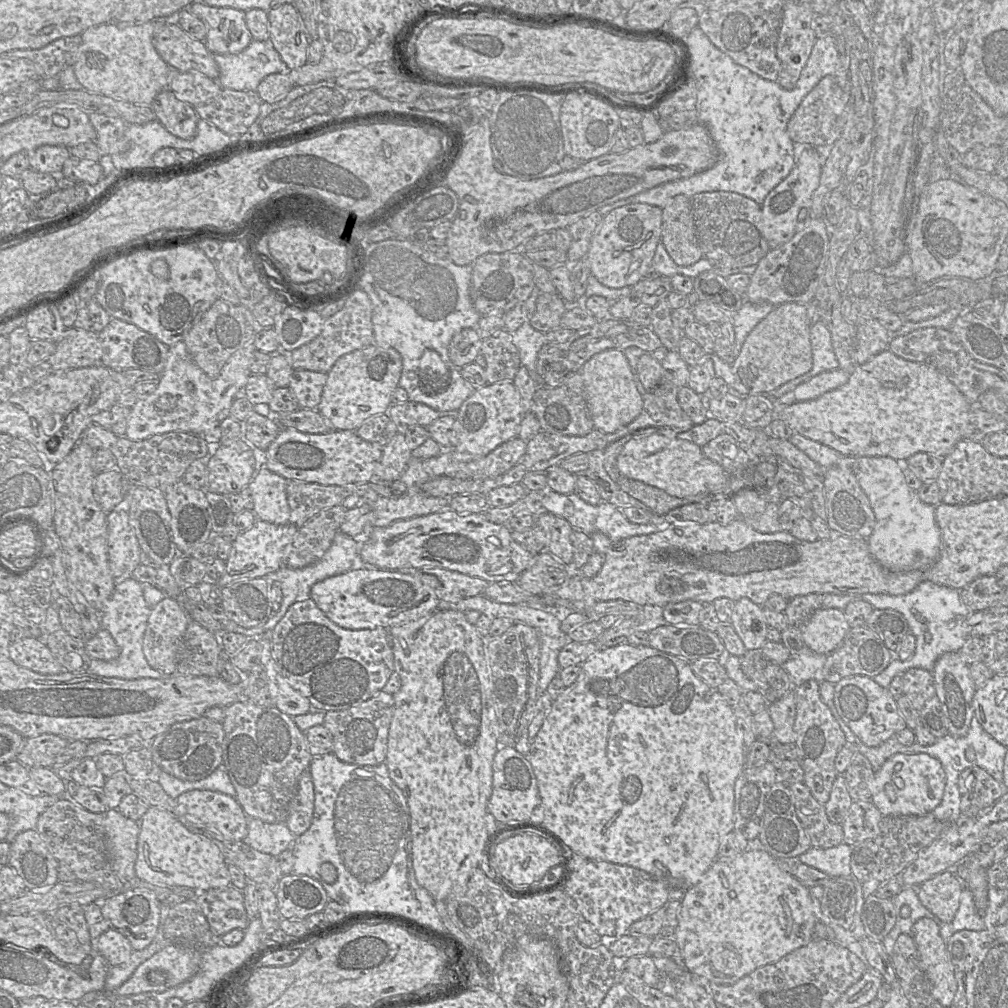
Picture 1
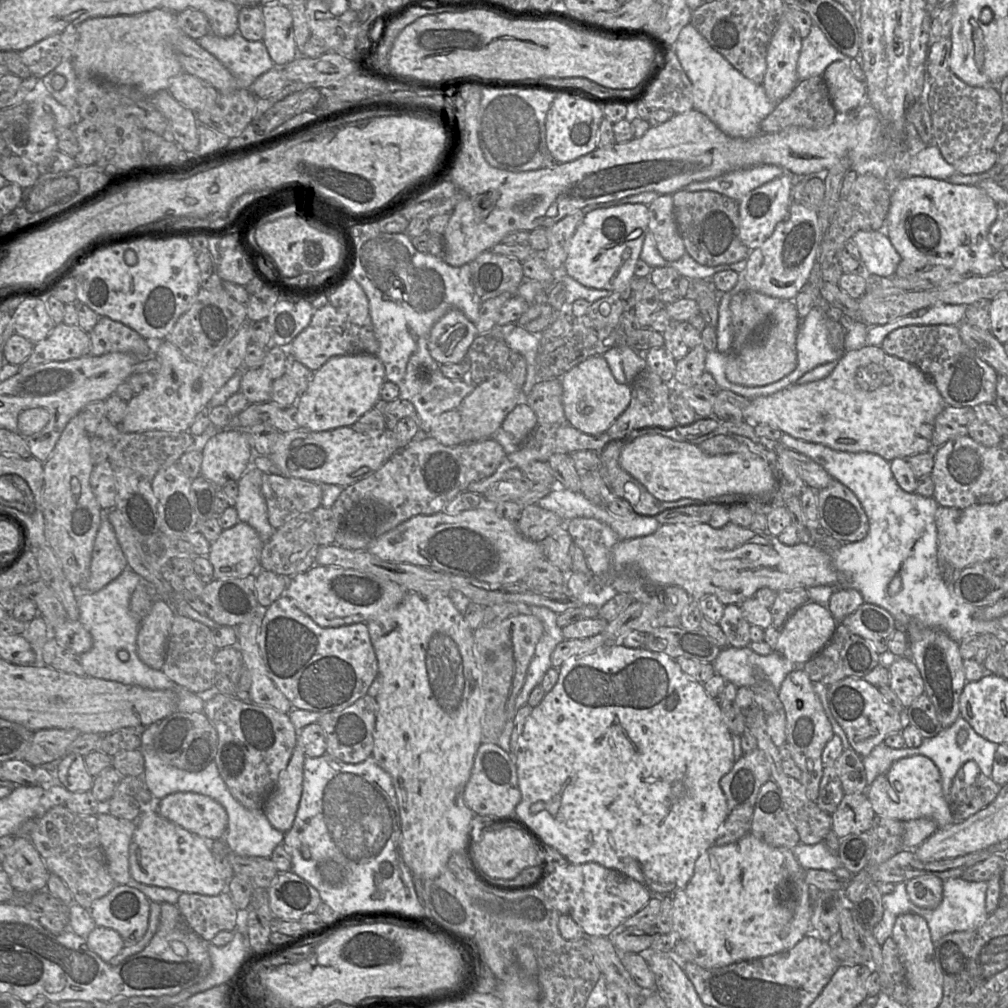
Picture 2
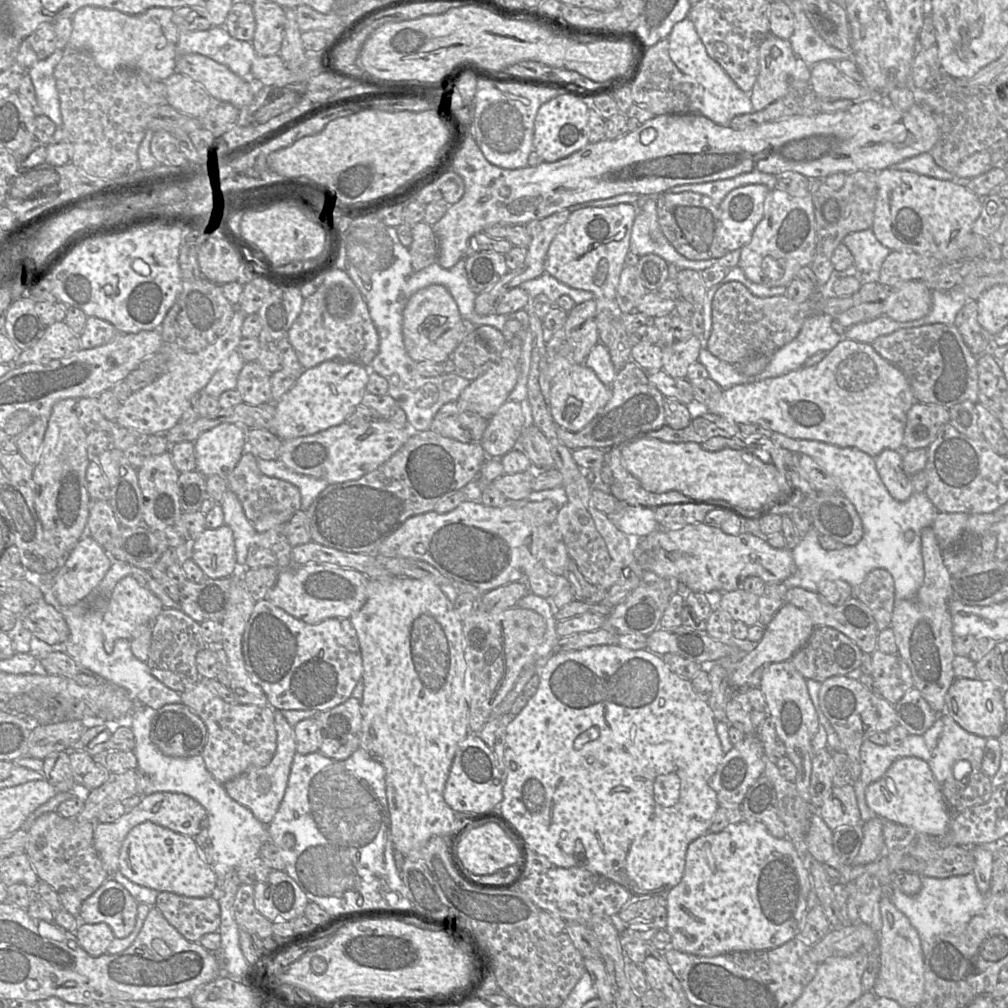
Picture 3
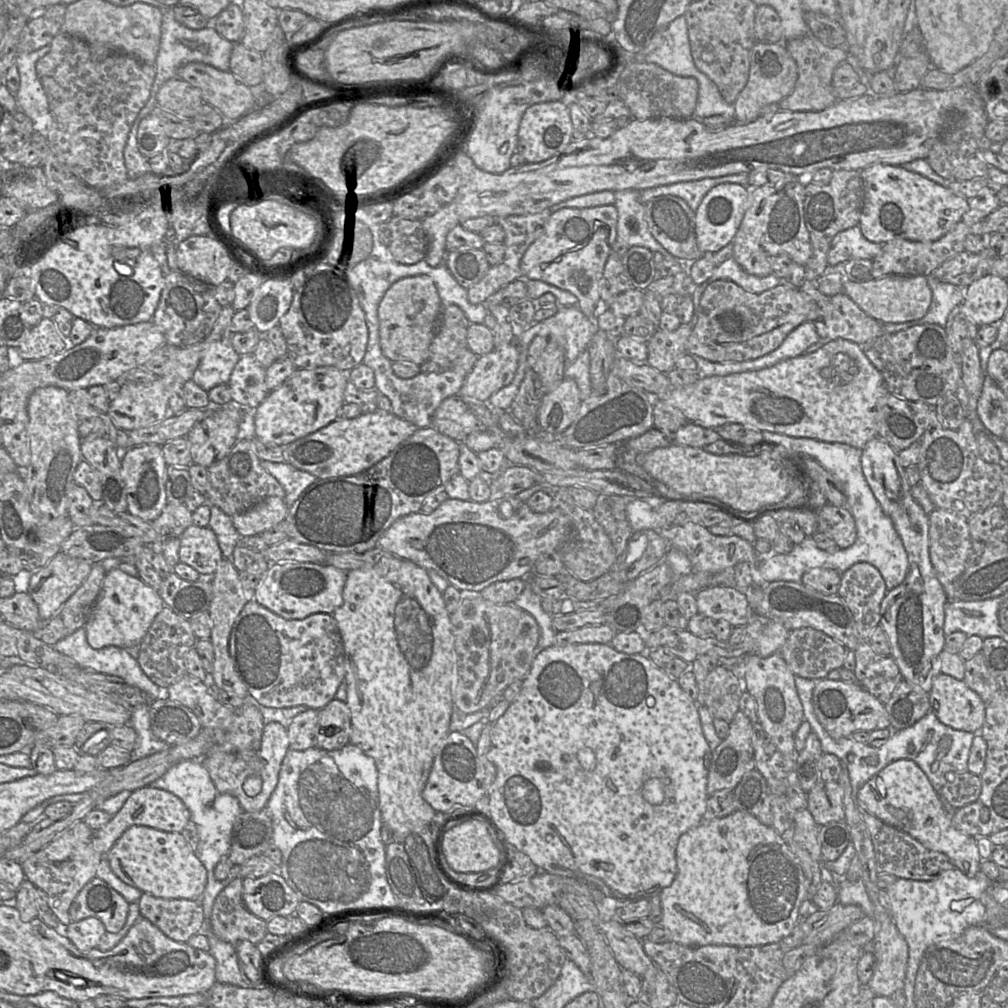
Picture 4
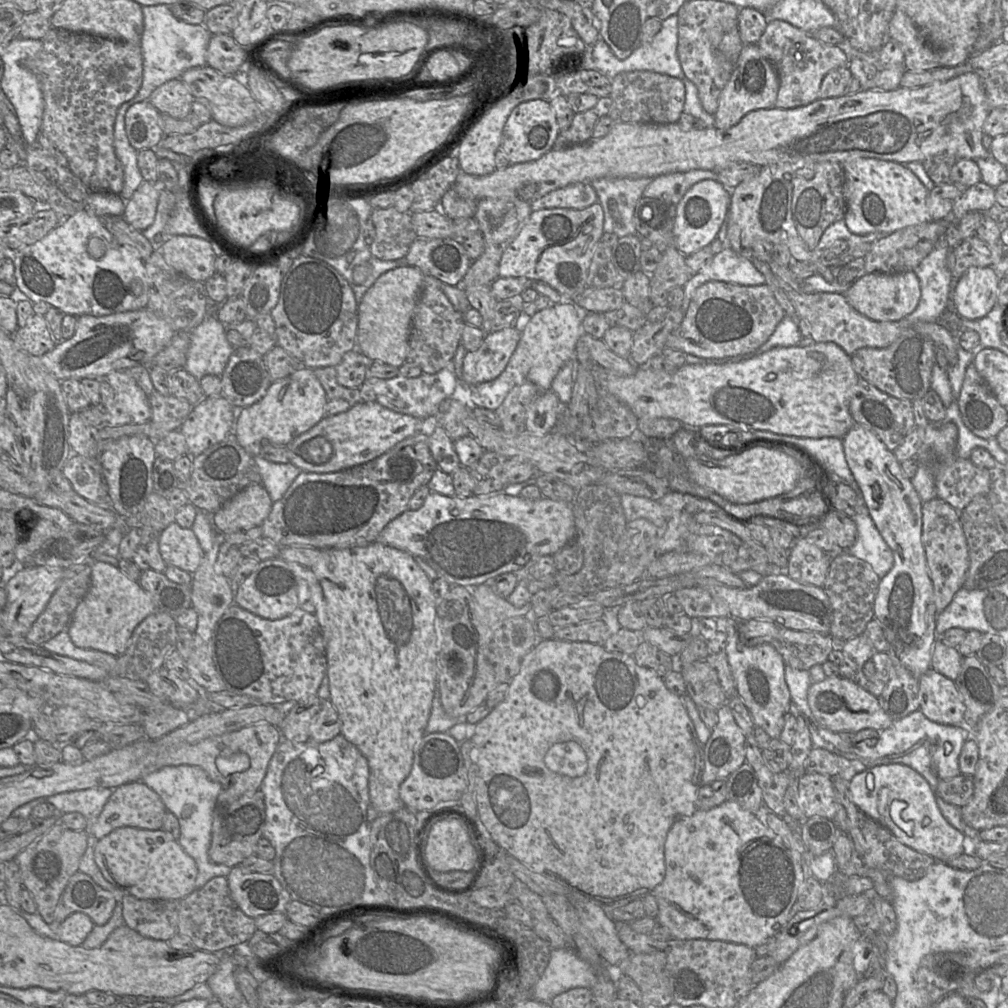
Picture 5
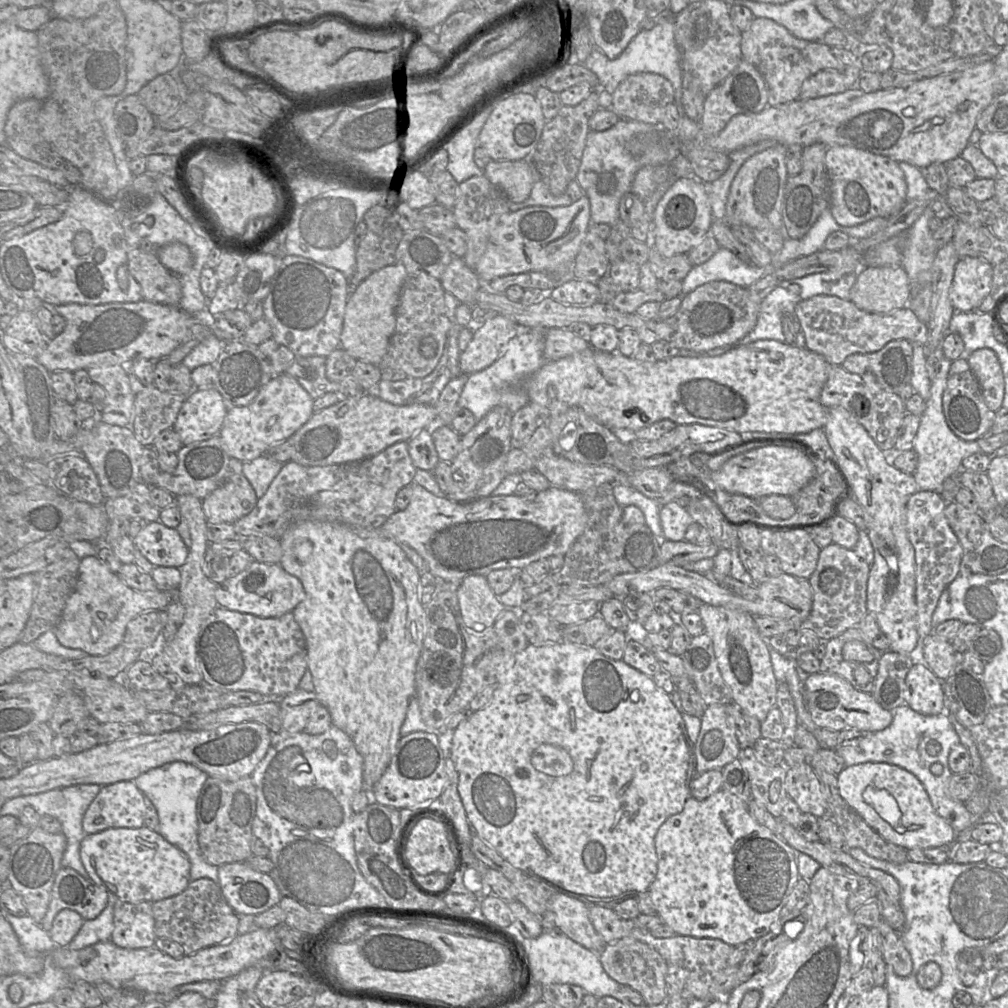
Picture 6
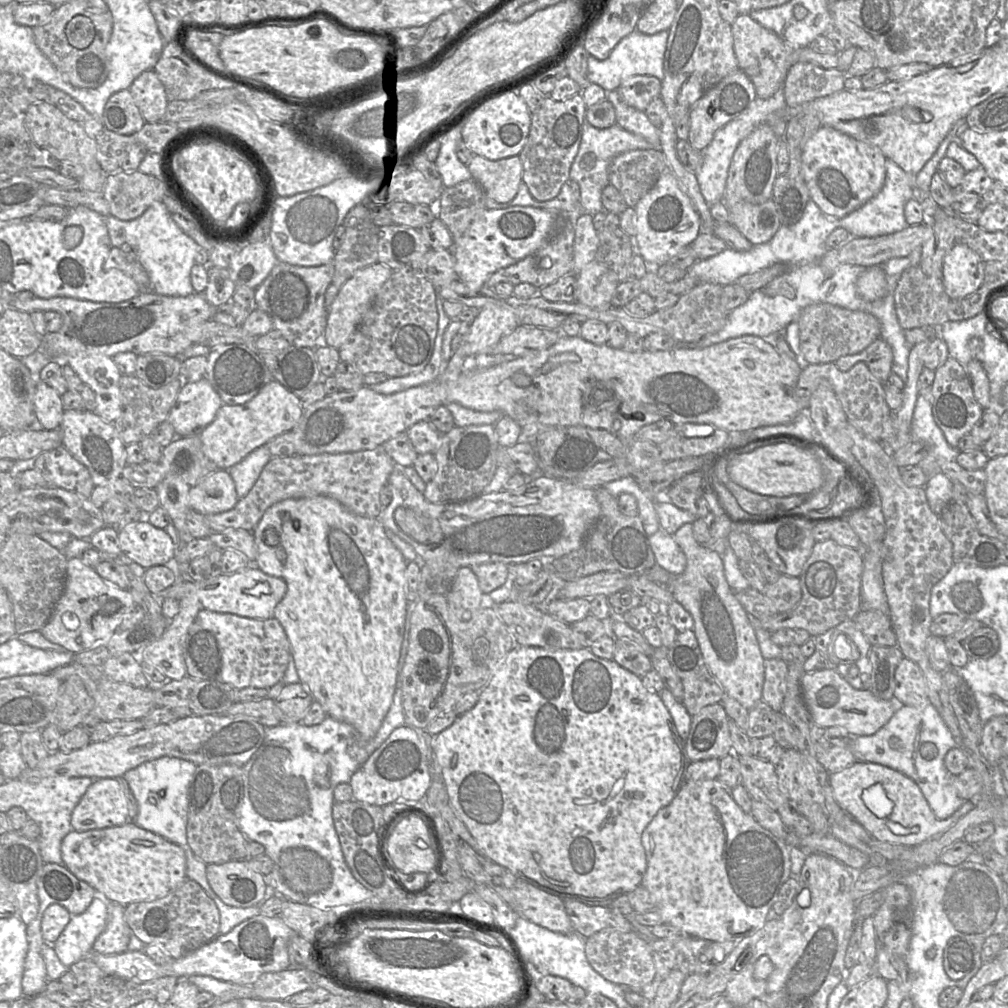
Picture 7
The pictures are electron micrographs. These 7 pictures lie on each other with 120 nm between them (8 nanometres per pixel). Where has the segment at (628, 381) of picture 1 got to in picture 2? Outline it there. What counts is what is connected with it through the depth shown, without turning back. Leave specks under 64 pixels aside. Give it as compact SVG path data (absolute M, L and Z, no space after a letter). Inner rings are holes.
M603 355L587 358L566 372L560 380L567 424L585 434L598 435L607 431L631 402L630 385L615 380Z

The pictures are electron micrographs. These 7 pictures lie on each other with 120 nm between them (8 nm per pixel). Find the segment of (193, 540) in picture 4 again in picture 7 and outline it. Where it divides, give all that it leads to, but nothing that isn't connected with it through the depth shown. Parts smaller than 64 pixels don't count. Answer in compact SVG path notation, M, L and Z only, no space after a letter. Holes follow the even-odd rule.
M148 521L132 522L118 530L119 547L125 560L144 568L172 564L177 545L164 529Z

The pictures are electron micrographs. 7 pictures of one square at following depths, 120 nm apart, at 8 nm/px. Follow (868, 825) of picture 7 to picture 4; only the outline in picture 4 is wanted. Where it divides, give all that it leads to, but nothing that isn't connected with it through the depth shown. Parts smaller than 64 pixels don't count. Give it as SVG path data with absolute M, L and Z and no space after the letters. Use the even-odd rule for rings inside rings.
M910 759L891 762L858 791L859 802L882 822L900 829L918 840L926 848L946 854L955 868L969 877L979 873L982 858L977 838L958 831L951 821L927 775Z

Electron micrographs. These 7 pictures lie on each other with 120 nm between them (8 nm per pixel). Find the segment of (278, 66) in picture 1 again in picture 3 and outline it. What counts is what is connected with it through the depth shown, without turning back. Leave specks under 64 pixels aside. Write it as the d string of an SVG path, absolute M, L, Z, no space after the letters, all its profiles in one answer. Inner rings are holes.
M223 26L206 31L179 29L177 54L206 56L244 79L251 79L251 65L257 56L251 42L233 38Z

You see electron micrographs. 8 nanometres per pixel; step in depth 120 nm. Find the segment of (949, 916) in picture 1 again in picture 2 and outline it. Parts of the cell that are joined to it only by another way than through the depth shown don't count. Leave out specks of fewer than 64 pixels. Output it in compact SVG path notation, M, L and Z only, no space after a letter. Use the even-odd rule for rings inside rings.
M918 876L908 880L909 899L920 908L935 909L943 898L943 880L934 876Z

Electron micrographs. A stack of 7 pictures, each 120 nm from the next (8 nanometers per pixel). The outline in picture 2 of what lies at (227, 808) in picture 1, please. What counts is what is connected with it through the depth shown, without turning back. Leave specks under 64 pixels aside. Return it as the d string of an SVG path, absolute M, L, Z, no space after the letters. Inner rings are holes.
M172 793L156 801L155 809L162 817L202 838L223 840L227 831L225 808L203 794Z

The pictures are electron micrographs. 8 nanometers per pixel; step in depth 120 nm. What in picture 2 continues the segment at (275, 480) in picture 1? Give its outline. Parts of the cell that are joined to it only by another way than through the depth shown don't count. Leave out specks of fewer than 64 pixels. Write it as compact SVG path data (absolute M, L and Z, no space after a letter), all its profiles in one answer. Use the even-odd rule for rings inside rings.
M257 468L249 469L238 481L238 498L235 504L240 522L255 529L263 542L266 542L275 529L268 521L267 505L261 493L264 472Z

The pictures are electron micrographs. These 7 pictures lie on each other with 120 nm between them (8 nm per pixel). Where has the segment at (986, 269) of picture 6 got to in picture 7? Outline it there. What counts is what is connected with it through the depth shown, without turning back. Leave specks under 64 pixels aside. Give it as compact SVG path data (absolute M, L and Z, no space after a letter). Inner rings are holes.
M956 243L943 260L942 282L946 293L961 299L976 292L984 281L985 262L969 246Z

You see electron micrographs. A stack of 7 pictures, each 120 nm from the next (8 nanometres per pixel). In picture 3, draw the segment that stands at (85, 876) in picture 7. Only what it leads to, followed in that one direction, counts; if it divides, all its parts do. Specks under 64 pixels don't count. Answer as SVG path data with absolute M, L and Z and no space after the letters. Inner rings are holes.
M151 821L138 824L124 839L119 854L119 871L141 886L187 897L211 896L218 879L195 838Z

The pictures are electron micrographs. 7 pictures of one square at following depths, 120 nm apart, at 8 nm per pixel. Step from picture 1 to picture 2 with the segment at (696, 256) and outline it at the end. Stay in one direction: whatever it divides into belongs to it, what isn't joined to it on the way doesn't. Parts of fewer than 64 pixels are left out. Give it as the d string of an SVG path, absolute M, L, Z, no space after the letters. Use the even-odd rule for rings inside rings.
M660 194L648 206L648 230L652 233L657 249L667 261L676 261L686 254L673 212L671 194Z

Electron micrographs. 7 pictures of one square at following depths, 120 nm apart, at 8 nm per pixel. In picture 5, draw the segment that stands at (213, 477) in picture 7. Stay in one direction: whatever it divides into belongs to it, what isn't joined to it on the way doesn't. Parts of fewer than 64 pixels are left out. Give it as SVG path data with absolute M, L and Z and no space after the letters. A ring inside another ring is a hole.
M251 484L211 514L212 526L222 535L260 527L268 517L272 504L273 501L262 485Z

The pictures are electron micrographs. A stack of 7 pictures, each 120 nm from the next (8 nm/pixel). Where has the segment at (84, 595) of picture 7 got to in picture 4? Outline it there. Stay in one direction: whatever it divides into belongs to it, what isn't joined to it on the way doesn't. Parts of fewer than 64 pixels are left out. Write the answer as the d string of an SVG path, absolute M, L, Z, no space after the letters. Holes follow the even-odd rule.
M119 569L110 570L104 576L101 592L84 626L87 642L93 649L107 646L129 649L131 646L139 645L164 607L158 592L140 578Z

